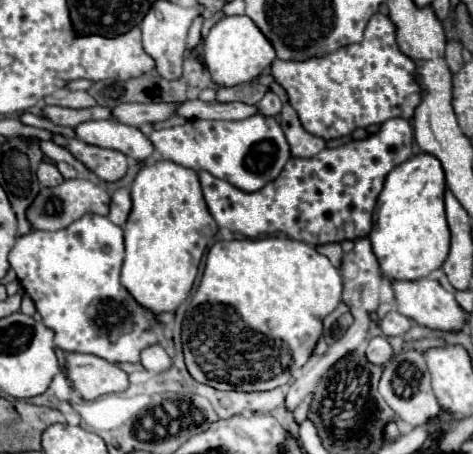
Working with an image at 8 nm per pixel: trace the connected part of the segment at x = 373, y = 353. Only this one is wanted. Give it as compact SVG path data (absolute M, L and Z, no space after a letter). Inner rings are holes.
M379 336L379 338L373 338L371 342L369 342L369 346L367 346L367 358L369 358L369 362L373 362L373 364L387 364L391 358L393 358L393 348L391 348L391 344L387 342L387 338L383 338L383 336Z

